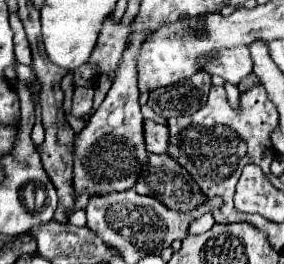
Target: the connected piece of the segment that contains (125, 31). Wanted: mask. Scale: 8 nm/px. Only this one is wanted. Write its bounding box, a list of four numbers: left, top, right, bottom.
[87,16,131,80]

